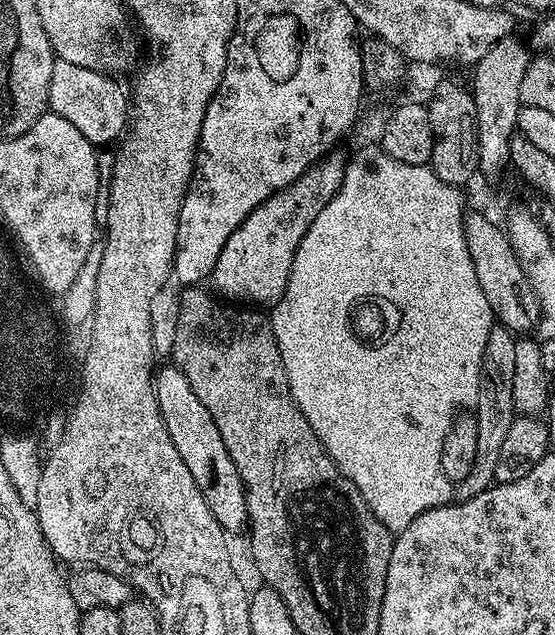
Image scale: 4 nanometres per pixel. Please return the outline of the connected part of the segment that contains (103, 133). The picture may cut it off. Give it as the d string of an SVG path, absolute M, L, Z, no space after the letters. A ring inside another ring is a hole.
M57 59L50 77L49 108L58 113L58 117L66 117L74 129L82 132L86 141L94 145L115 144L125 134L130 123L129 92L125 88L123 91L116 83L119 82L113 76L103 75L94 69L84 69L82 65L72 65L65 59Z

